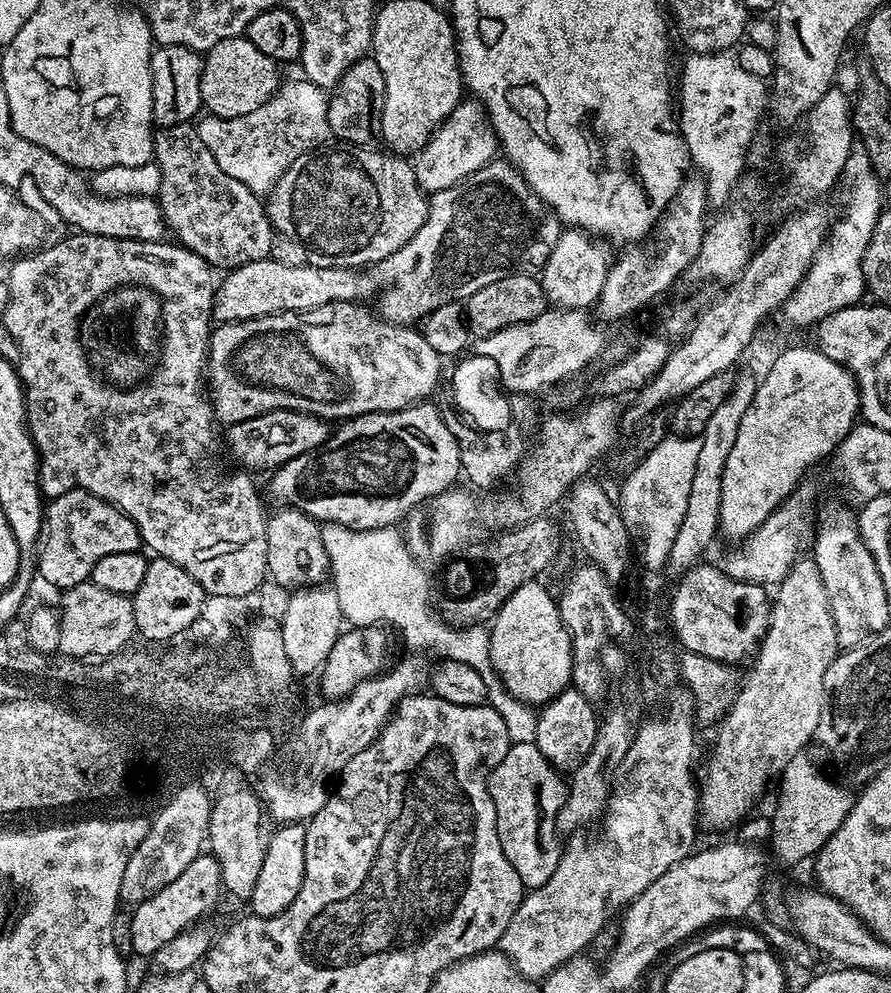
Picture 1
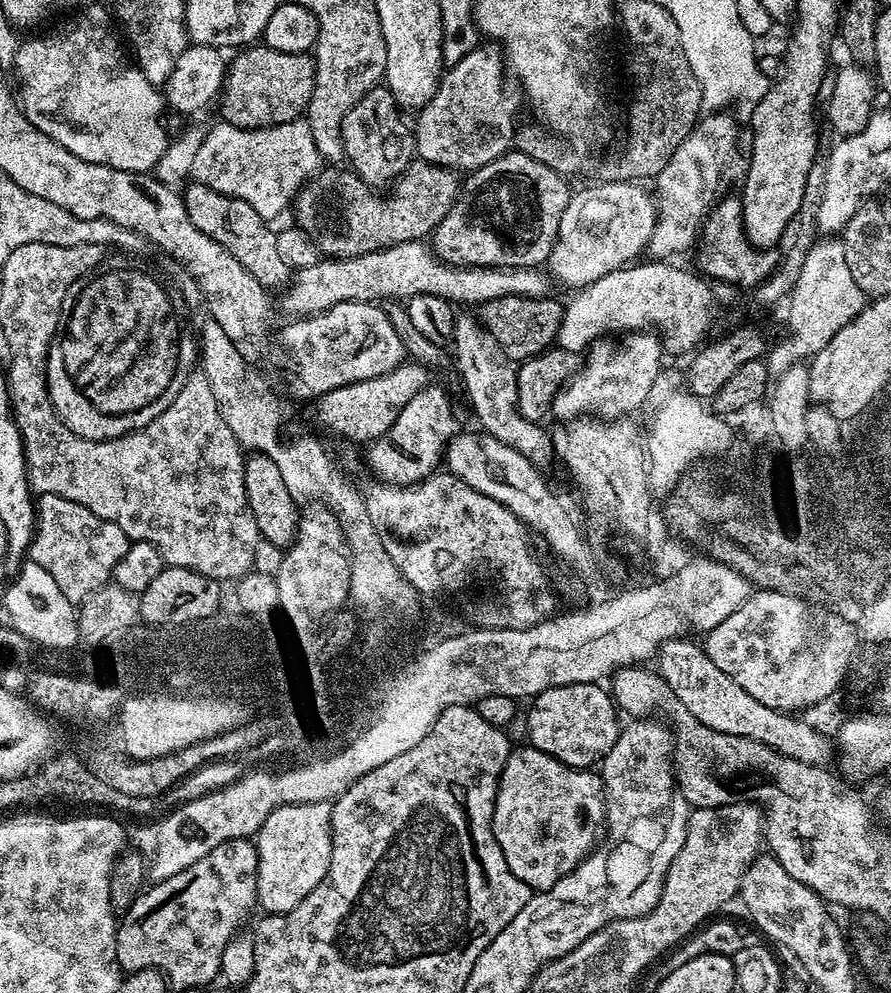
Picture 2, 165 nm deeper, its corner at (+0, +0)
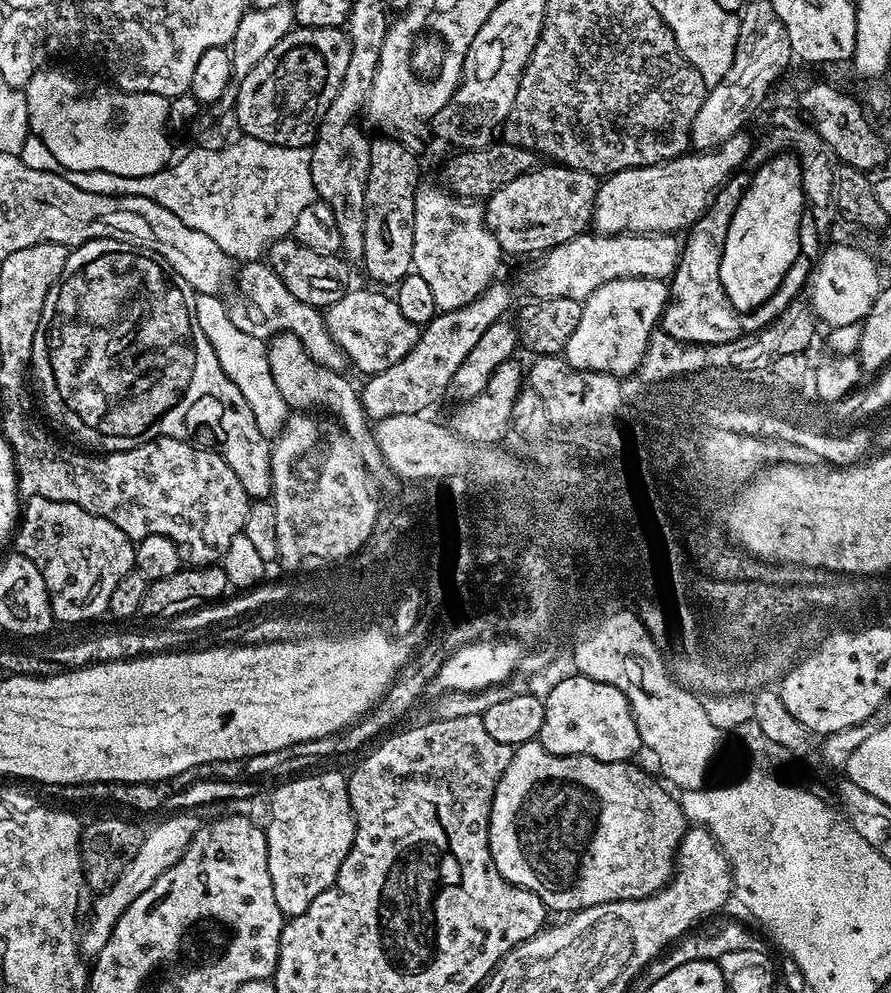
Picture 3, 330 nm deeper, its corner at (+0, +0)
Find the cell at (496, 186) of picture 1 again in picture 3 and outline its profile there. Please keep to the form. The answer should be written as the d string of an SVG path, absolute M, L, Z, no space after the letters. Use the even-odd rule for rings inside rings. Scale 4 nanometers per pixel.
M540 166L534 172L522 174L522 178L514 178L514 182L506 182L506 186L487 197L484 221L494 234L501 253L543 254L580 235L592 224L597 187L597 177L588 172L563 166Z

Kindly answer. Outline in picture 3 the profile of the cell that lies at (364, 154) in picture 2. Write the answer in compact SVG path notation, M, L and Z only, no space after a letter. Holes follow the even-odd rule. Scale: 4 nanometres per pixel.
M381 135L380 140L373 139L370 143L370 174L366 182L366 198L364 213L366 214L366 246L362 267L368 276L380 286L395 286L403 276L413 271L412 251L414 250L414 202L416 190L421 187L420 164L416 161L417 153L404 144L399 144L391 136Z

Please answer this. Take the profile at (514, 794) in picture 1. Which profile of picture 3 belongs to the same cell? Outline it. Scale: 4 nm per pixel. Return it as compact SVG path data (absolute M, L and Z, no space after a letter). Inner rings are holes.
M539 739L515 745L510 766L496 783L488 823L490 854L498 874L538 894L545 909L564 912L560 914L615 900L646 898L664 887L672 878L676 851L690 821L679 799L659 779L651 780L634 765L626 760L602 762L589 756L550 754Z

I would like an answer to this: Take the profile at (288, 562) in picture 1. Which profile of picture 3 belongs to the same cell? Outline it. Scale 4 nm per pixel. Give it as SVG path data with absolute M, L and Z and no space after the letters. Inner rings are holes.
M91 240L71 249L66 258L66 266L62 270L60 279L56 285L48 291L48 297L44 303L44 309L40 315L37 333L34 334L34 346L32 347L31 371L34 380L40 383L40 392L44 395L44 404L54 419L60 420L64 428L69 428L84 444L97 444L97 449L104 452L121 452L137 448L151 440L157 440L160 436L169 436L175 440L187 440L199 447L210 448L220 455L238 474L238 482L246 490L246 494L253 501L267 501L272 494L272 475L270 474L270 458L272 457L272 440L258 430L258 422L254 422L254 413L242 398L242 390L227 377L226 371L219 365L218 356L214 347L207 341L206 334L199 328L198 318L195 317L193 308L193 296L191 286L166 262L166 258L155 256L150 250L138 248L134 244L127 244L121 240Z

